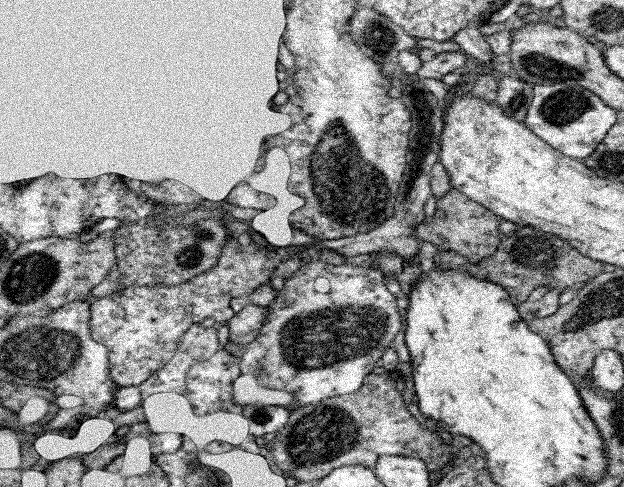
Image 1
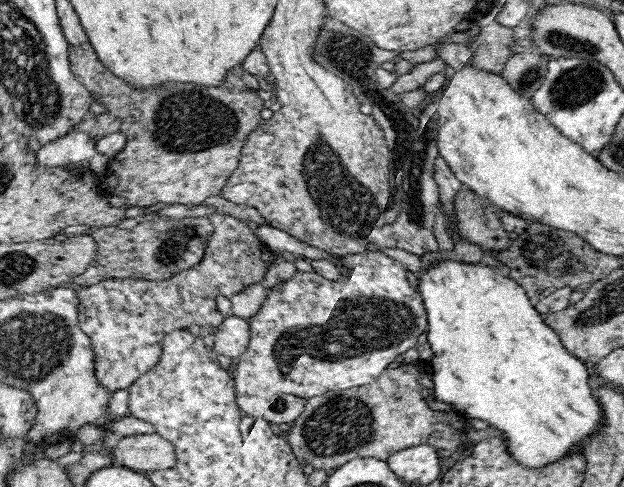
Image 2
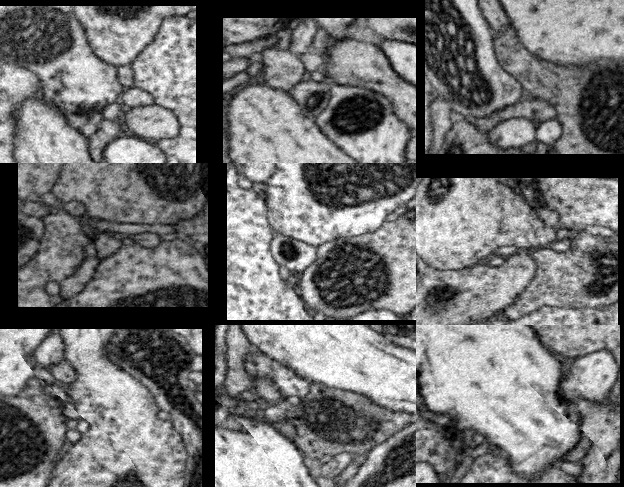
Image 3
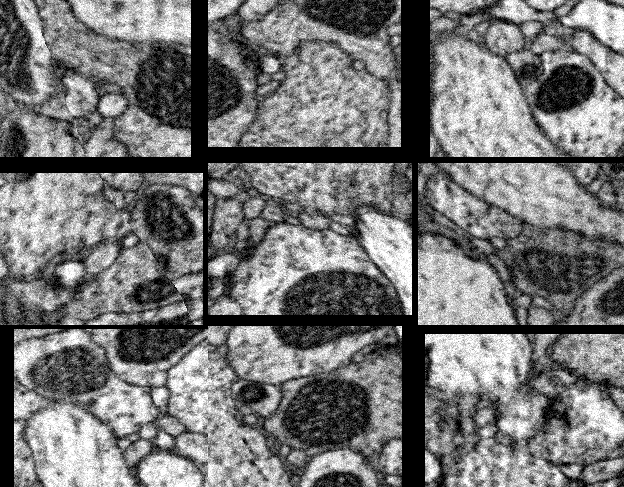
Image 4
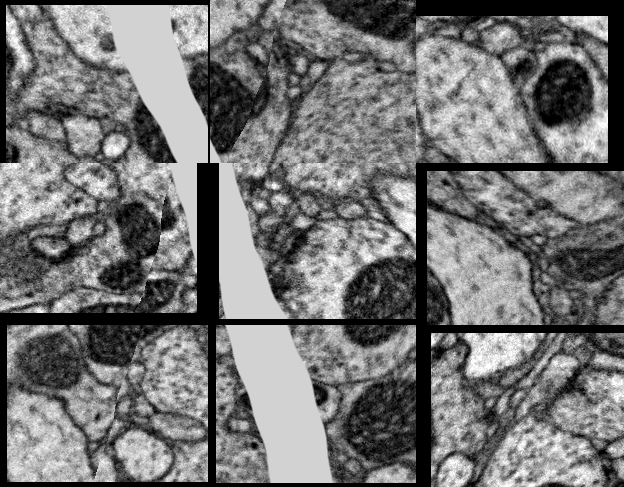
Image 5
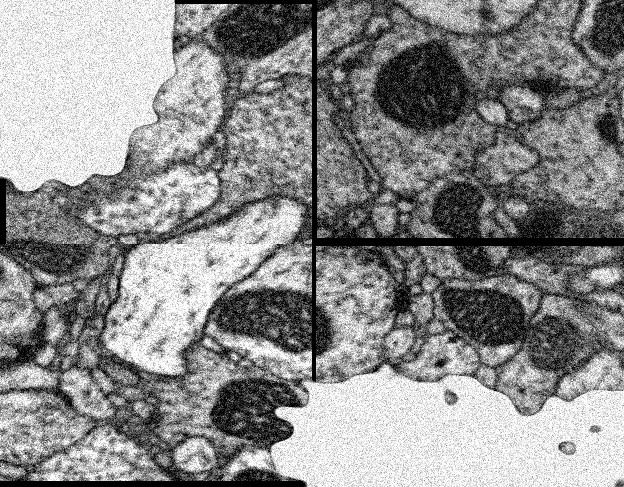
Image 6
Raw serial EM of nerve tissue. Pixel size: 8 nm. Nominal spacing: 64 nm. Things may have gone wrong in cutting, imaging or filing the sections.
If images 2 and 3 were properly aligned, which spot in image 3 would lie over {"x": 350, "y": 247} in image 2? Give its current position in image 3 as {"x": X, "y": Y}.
{"x": 171, "y": 215}

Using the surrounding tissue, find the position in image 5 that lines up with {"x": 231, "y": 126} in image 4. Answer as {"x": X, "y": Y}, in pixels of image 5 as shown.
{"x": 265, "y": 132}

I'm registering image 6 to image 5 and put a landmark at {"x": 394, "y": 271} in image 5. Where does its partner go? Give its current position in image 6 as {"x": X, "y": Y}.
{"x": 274, "y": 299}

